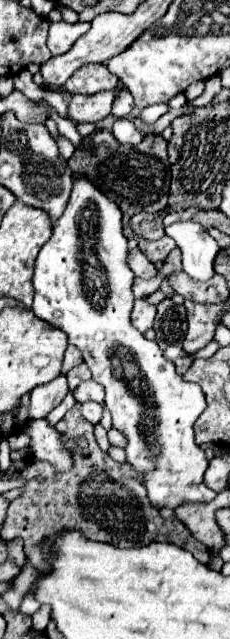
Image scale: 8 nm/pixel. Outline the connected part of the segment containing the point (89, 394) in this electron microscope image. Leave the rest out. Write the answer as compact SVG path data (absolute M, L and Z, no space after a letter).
M88 380L88 382L82 382L76 390L74 390L74 396L78 402L86 402L86 400L94 400L94 402L100 402L104 400L104 388L94 382L94 380Z

